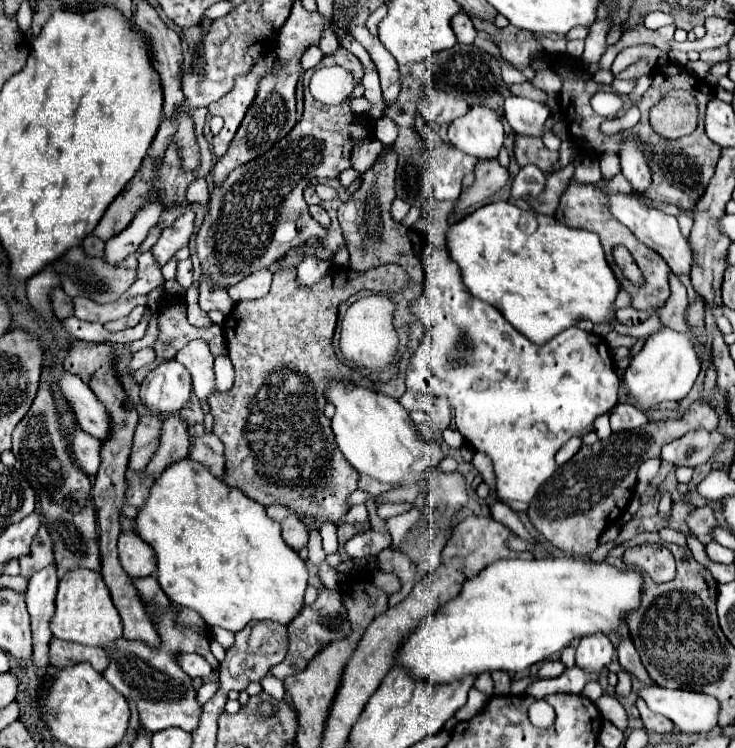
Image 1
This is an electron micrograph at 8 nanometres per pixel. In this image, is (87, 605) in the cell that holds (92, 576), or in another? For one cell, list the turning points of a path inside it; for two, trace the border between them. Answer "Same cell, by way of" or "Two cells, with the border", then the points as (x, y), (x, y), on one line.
Same cell, by way of (90, 591)

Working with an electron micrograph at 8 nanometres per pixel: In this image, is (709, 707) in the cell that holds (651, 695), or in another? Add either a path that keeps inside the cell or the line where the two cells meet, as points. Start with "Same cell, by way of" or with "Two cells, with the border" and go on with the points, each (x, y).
Same cell, by way of (671, 699)

